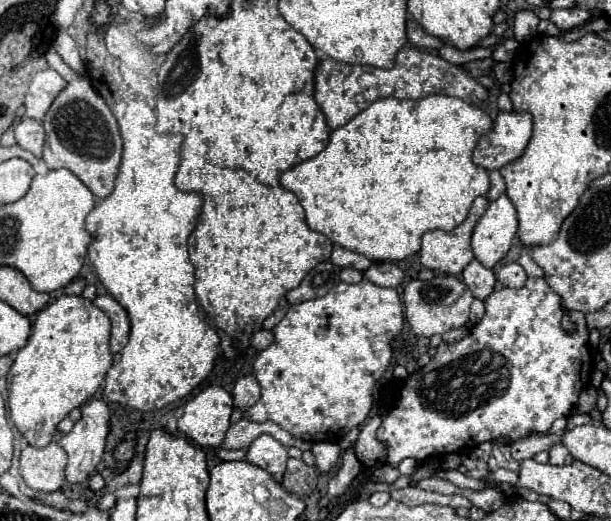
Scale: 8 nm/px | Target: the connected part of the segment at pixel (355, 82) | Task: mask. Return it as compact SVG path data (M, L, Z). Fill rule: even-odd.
M403 47L397 53L395 67L389 71L369 65L347 65L333 59L325 59L317 65L315 73L315 99L321 111L325 113L331 129L343 127L345 123L349 123L349 119L365 111L365 107L369 107L369 103L377 99L419 99L435 93L459 97L467 103L481 103L487 99L487 91L473 77L469 77L463 67L441 59L437 53L429 53L417 47Z

